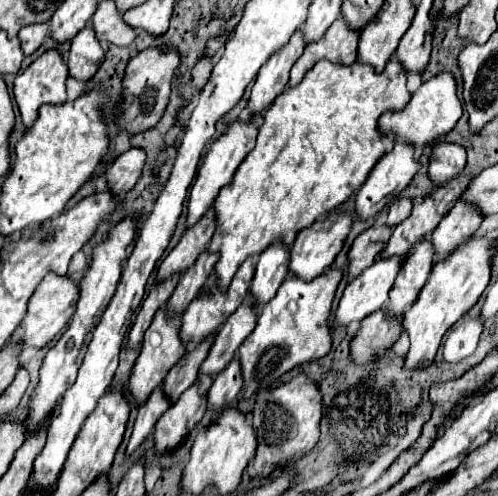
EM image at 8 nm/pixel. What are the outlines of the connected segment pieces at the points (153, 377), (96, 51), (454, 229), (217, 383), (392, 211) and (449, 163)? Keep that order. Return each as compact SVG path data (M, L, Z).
M165 305L155 313L153 317L153 323L149 325L149 329L145 331L145 337L143 337L143 347L141 347L141 355L133 367L133 373L131 373L131 383L129 383L129 389L131 389L131 395L139 401L139 403L145 403L145 399L149 397L149 393L159 387L163 383L163 379L167 377L169 369L183 357L183 353L187 351L185 349L185 343L181 341L181 337L177 337L177 325L181 325L181 317L173 317L173 321L169 321L169 317L165 317Z
M87 27L87 29L79 31L71 41L71 51L69 51L69 59L67 59L69 77L75 77L75 79L87 83L97 73L103 59L105 59L105 53L103 53L99 41L95 39L93 29Z
M459 197L459 201L441 219L431 235L437 259L447 257L457 245L461 245L461 241L469 239L479 229L481 221L481 211L475 205L469 205L469 201L465 201L463 197Z
M237 355L233 357L231 365L227 365L213 381L211 389L209 389L209 403L215 409L223 409L225 405L229 405L229 401L233 401L237 397L237 393L241 391L241 363L237 361Z
M399 197L391 203L389 207L389 217L387 217L387 225L389 227L395 227L397 223L405 221L411 213L411 207L413 207L413 201L409 197Z
M437 143L429 157L429 177L435 185L441 185L465 167L465 149L455 143Z

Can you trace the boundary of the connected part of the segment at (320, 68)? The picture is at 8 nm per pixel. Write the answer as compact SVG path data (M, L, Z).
M317 61L303 81L295 87L283 91L271 109L265 111L263 125L259 127L257 145L237 167L237 175L229 185L221 189L213 207L217 211L217 231L209 245L211 253L219 253L215 265L215 277L221 289L227 289L235 271L247 257L261 255L271 243L283 241L291 245L295 235L315 223L321 215L339 207L355 187L361 187L373 169L373 165L391 151L395 137L385 137L377 129L379 117L387 109L403 109L411 99L411 93L405 87L407 71L401 69L399 61L389 61L383 73L375 73L371 65L355 61L353 65L337 65L331 61Z

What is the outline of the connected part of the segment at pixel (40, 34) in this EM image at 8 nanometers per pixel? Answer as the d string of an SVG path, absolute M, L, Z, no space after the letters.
M35 23L35 25L23 27L23 29L19 31L19 35L17 35L19 41L21 41L23 53L25 53L25 55L31 55L33 51L37 51L39 45L41 45L41 41L45 39L47 31L49 31L49 25L47 25L47 23Z

